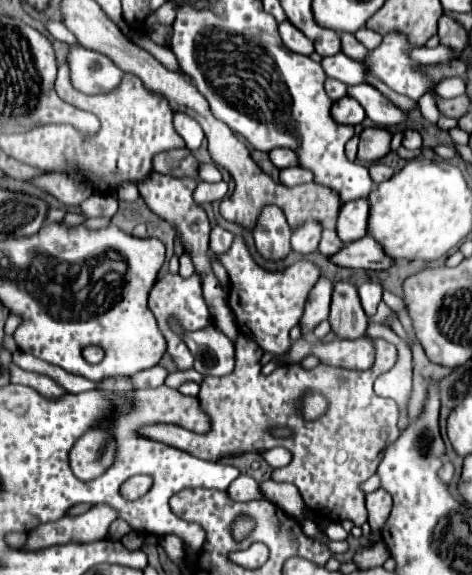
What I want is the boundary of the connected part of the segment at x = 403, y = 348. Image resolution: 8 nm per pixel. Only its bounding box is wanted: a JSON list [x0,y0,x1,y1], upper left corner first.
[367,323,413,429]

